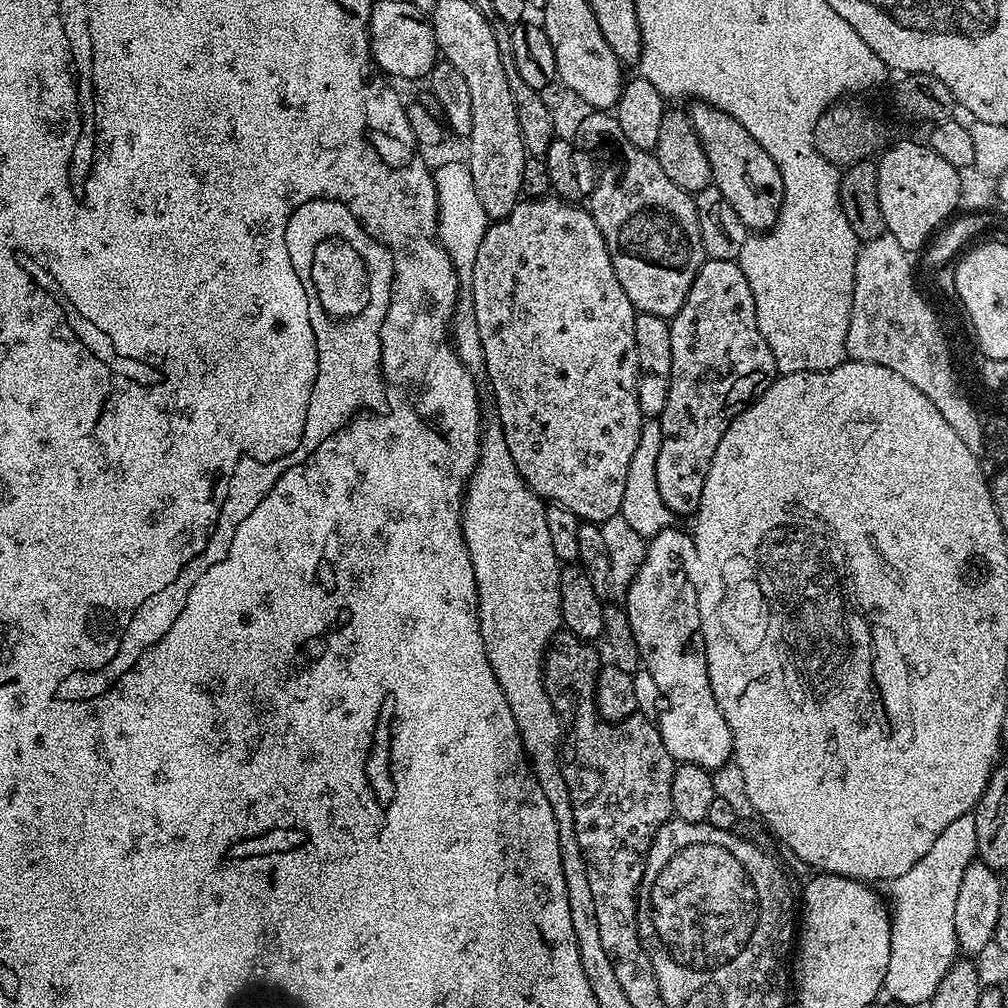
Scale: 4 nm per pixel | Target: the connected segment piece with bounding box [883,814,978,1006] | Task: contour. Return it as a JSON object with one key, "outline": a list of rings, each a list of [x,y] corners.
{"outline":[[[972,814],[950,822],[926,855],[918,858],[906,874],[887,881],[887,899],[890,901],[892,929],[890,930],[890,966],[886,966],[886,978],[883,991],[889,992],[900,1004],[927,1005],[935,991],[938,990],[942,978],[946,977],[953,963],[958,959],[956,935],[954,934],[954,906],[958,903],[958,892],[962,890],[962,874],[966,874],[966,866],[977,859],[976,843],[978,842],[977,827]]]}

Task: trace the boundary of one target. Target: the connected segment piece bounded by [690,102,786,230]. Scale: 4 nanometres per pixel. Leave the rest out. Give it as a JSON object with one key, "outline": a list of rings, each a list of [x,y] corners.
{"outline":[[[696,102],[693,105],[693,108],[690,108],[692,125],[706,150],[706,158],[710,158],[712,184],[718,190],[722,190],[726,202],[730,202],[730,206],[734,206],[738,218],[742,218],[742,222],[749,230],[773,228],[776,225],[776,219],[780,217],[780,205],[786,199],[782,174],[778,174],[778,166],[774,166],[774,158],[770,158],[770,154],[766,154],[766,150],[762,150],[762,146],[758,146],[758,142],[754,142],[750,130],[746,130],[746,126],[742,126],[742,122],[730,118],[730,114],[703,102]]]}

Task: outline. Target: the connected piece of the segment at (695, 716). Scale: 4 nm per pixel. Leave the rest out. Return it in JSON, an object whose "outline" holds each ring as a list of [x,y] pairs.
{"outline":[[[679,526],[662,530],[657,536],[647,541],[645,560],[629,584],[622,607],[629,616],[630,630],[633,631],[634,642],[640,651],[640,663],[643,671],[652,675],[658,691],[664,695],[664,713],[658,719],[660,737],[673,761],[681,764],[693,764],[709,770],[717,770],[724,763],[733,759],[732,735],[730,726],[726,726],[726,718],[718,706],[710,686],[710,674],[704,649],[704,635],[700,629],[698,614],[698,594],[696,593],[696,567],[698,566],[698,550],[694,546],[691,535]]]}

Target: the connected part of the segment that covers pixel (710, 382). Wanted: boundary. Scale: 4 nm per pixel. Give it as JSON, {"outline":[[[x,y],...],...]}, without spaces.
{"outline":[[[705,259],[704,265],[698,270],[698,274],[690,286],[690,294],[686,298],[686,302],[682,302],[678,314],[671,317],[670,358],[672,359],[670,362],[670,398],[666,398],[666,410],[662,410],[662,414],[658,418],[662,426],[662,450],[658,452],[658,466],[656,467],[658,490],[661,491],[662,500],[666,502],[666,506],[672,511],[673,517],[691,517],[700,508],[702,486],[706,486],[706,474],[710,470],[710,462],[714,458],[714,450],[718,450],[718,442],[722,442],[722,434],[726,434],[728,423],[738,414],[742,414],[742,410],[746,410],[753,400],[758,399],[775,382],[778,375],[774,354],[770,350],[766,338],[762,338],[762,334],[758,330],[758,318],[756,317],[754,294],[750,290],[750,282],[746,282],[746,274],[742,274],[737,261]]]}

